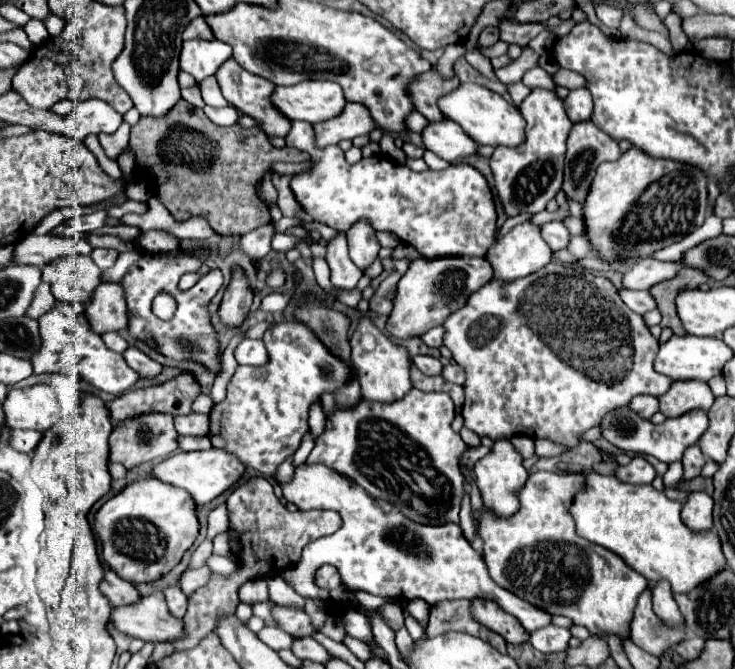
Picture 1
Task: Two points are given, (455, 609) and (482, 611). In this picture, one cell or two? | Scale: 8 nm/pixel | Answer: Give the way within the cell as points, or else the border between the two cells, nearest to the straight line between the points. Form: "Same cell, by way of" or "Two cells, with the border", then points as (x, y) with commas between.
Two cells, with the border (472, 601), (472, 616), (480, 624), (492, 630), (492, 632), (502, 636), (507, 643)

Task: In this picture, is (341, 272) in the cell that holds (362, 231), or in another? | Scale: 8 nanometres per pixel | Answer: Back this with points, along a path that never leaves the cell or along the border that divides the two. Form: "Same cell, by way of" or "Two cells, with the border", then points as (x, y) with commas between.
Two cells, with the border (345, 233), (345, 235), (347, 236), (347, 245), (350, 258), (352, 259), (352, 262), (354, 262), (354, 264), (364, 273)

